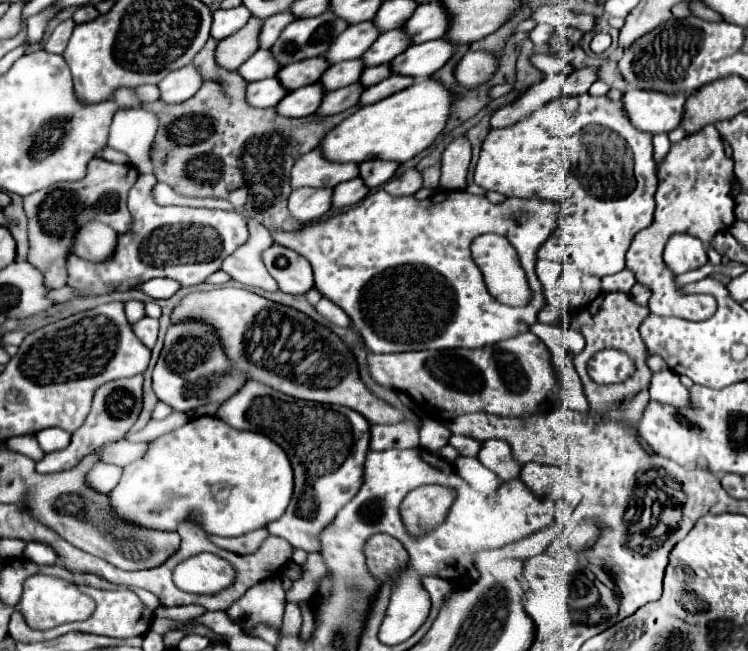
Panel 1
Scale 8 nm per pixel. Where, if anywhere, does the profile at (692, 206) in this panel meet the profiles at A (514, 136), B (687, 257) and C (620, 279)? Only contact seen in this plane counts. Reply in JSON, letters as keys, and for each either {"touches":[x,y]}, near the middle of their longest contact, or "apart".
{"A":{"touches":[652,216]},"B":{"touches":[668,240]},"C":{"touches":[632,273]}}

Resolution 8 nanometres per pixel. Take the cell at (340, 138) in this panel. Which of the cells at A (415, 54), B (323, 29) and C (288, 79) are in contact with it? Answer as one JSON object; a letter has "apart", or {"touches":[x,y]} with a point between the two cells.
{"A":{"touches":[422,78]},"B":"apart","C":"apart"}

